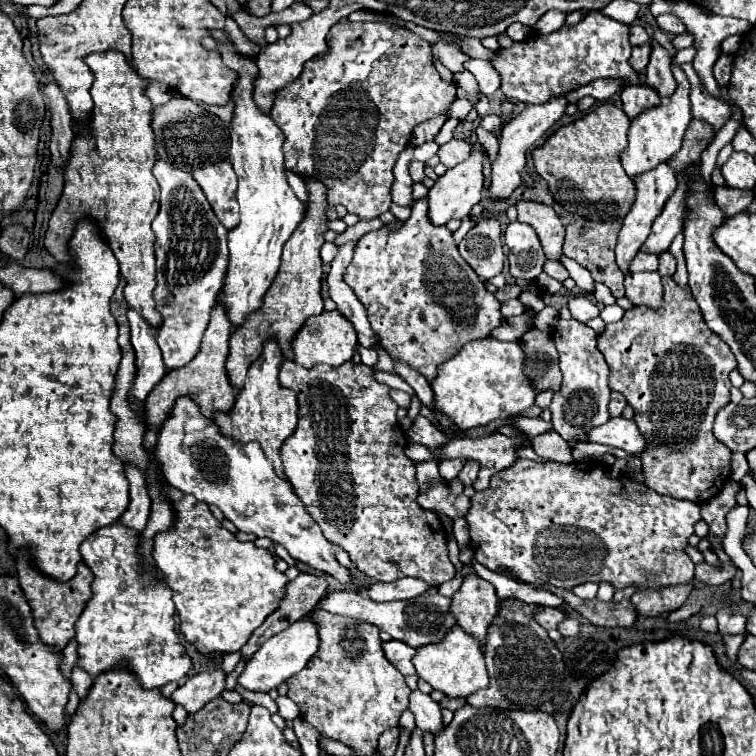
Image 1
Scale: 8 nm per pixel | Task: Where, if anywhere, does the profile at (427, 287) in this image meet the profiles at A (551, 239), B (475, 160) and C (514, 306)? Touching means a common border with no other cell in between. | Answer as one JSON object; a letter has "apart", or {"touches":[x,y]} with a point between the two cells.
{"A":"apart","B":{"touches":[429,218]},"C":{"touches":[501,311]}}

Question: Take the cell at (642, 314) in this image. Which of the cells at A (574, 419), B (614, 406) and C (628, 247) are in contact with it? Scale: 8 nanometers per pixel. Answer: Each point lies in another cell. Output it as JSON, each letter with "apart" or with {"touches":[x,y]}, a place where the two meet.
{"A":{"touches":[605,362]},"B":{"touches":[621,394]},"C":"apart"}

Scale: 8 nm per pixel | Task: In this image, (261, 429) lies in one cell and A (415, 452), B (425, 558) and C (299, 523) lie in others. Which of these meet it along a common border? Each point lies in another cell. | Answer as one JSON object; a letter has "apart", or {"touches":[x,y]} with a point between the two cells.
{"A":"apart","B":{"touches":[297,416]},"C":{"touches":[246,444]}}

